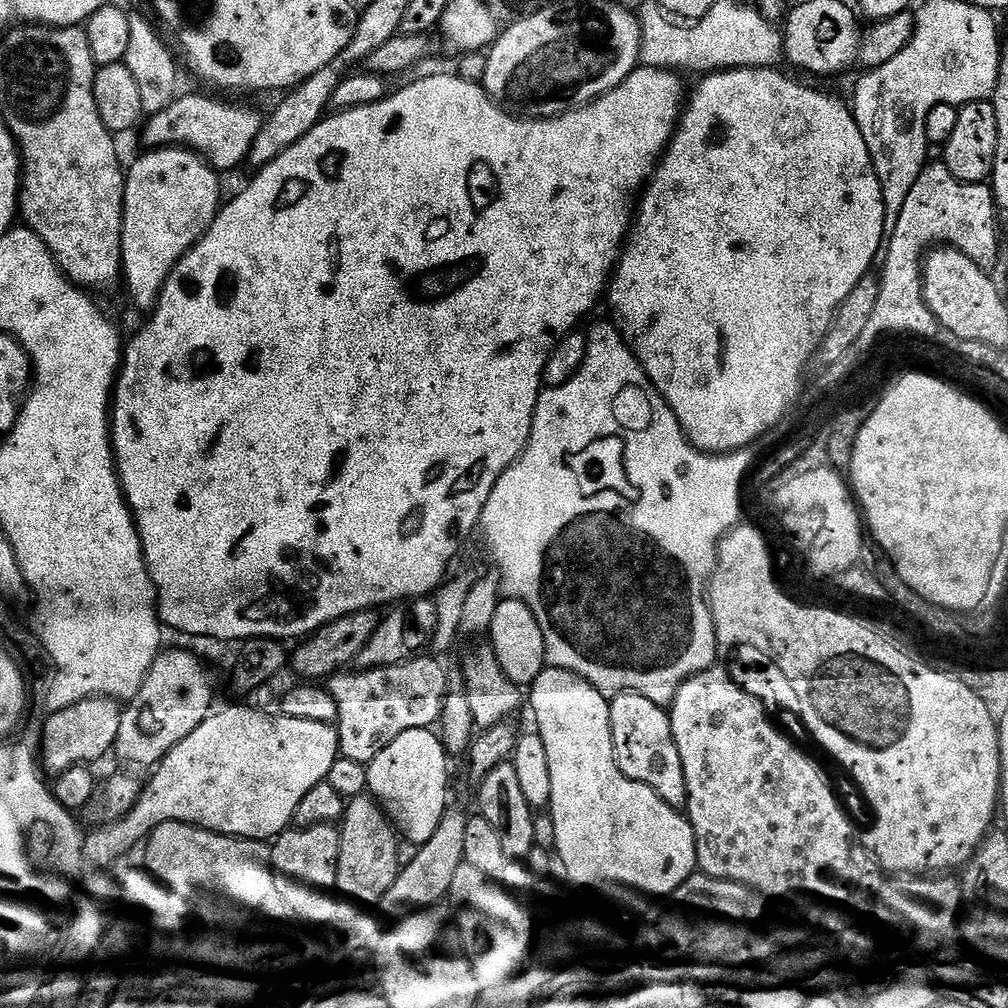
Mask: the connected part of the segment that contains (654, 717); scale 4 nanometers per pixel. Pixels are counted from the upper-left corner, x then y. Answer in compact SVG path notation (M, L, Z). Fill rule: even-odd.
M637 692L615 693L611 697L608 709L610 710L614 758L618 770L622 770L622 774L641 780L646 786L650 786L650 790L659 794L672 808L683 809L688 802L686 770L682 770L682 754L678 754L678 746L674 742L671 715L661 705L650 702L650 698Z

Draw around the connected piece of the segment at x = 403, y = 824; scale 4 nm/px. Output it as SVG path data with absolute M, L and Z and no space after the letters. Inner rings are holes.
M411 728L393 736L377 756L367 761L368 787L377 804L398 829L399 835L413 846L430 839L450 805L448 799L448 756L444 744L432 728Z

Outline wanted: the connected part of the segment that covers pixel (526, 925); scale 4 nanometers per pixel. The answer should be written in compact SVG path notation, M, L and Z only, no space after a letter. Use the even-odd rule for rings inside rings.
M466 863L458 866L458 870L454 873L450 891L451 898L453 906L456 907L456 924L454 920L454 928L458 933L462 951L468 957L468 961L472 963L472 969L480 985L495 986L505 984L507 980L512 980L515 976L519 976L525 965L529 963L528 947L531 944L533 947L534 944L534 932L532 936L534 920L533 917L532 920L528 917L527 910L516 901L519 899L508 889L500 887L495 879L482 874L482 870L477 870L475 866L470 866Z

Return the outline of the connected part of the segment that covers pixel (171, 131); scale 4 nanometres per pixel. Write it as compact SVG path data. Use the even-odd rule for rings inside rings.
M181 95L173 104L166 106L166 110L148 116L143 128L144 140L149 149L173 146L190 148L204 157L217 173L225 174L247 161L250 146L254 146L254 138L258 138L258 130L262 130L263 125L264 116L256 108L247 108L244 104L236 104L231 108L212 96Z

